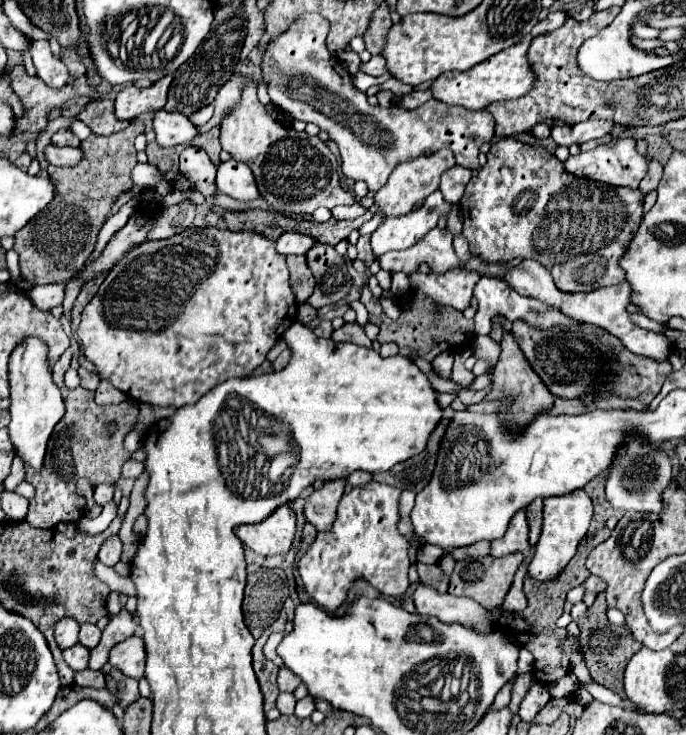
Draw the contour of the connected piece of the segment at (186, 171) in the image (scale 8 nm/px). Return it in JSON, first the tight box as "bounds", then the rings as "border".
{"bounds":[180,146,216,198],"border":[[[188,146],[180,154],[180,172],[186,178],[184,188],[196,186],[204,194],[204,198],[214,196],[214,192],[216,192],[216,184],[214,184],[216,166],[212,164],[212,160],[208,158],[208,154],[202,148]]]}

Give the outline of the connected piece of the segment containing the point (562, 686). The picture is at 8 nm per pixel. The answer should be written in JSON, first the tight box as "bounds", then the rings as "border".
{"bounds":[548,672,580,698],"border":[[[570,672],[570,674],[566,674],[564,678],[560,678],[558,682],[550,684],[550,686],[548,686],[548,692],[550,692],[550,696],[554,696],[554,698],[572,698],[572,696],[578,692],[578,688],[580,688],[580,682],[578,682],[576,674]]]}

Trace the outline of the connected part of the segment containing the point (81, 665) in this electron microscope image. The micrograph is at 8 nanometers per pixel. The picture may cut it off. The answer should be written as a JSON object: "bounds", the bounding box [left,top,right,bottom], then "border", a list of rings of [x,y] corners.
{"bounds":[64,644,90,670],"border":[[[74,644],[72,648],[64,650],[64,660],[72,670],[86,670],[88,668],[88,660],[90,660],[90,650],[84,648],[82,644]]]}

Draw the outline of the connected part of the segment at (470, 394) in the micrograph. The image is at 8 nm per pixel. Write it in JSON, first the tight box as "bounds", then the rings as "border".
{"bounds":[457,385,492,406],"border":[[[492,385],[482,389],[482,390],[466,390],[459,393],[457,396],[461,400],[461,402],[466,406],[470,406],[472,404],[479,403],[483,401],[485,395],[491,391]]]}

